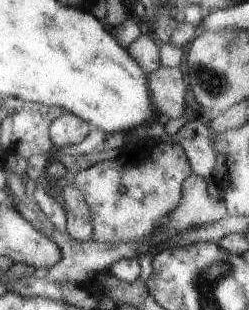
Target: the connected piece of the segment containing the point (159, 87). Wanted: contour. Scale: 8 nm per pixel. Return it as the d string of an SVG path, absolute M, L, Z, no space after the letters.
M161 66L148 76L151 98L164 118L177 118L184 112L184 80L180 69Z

